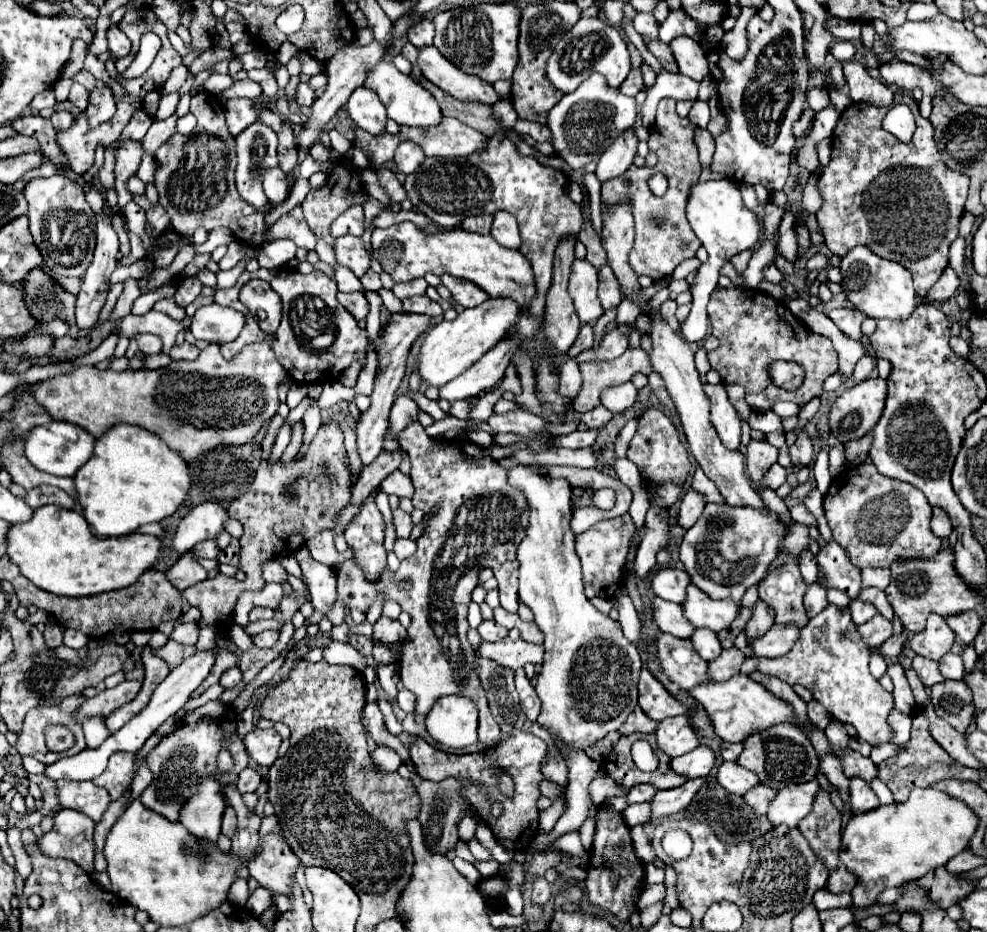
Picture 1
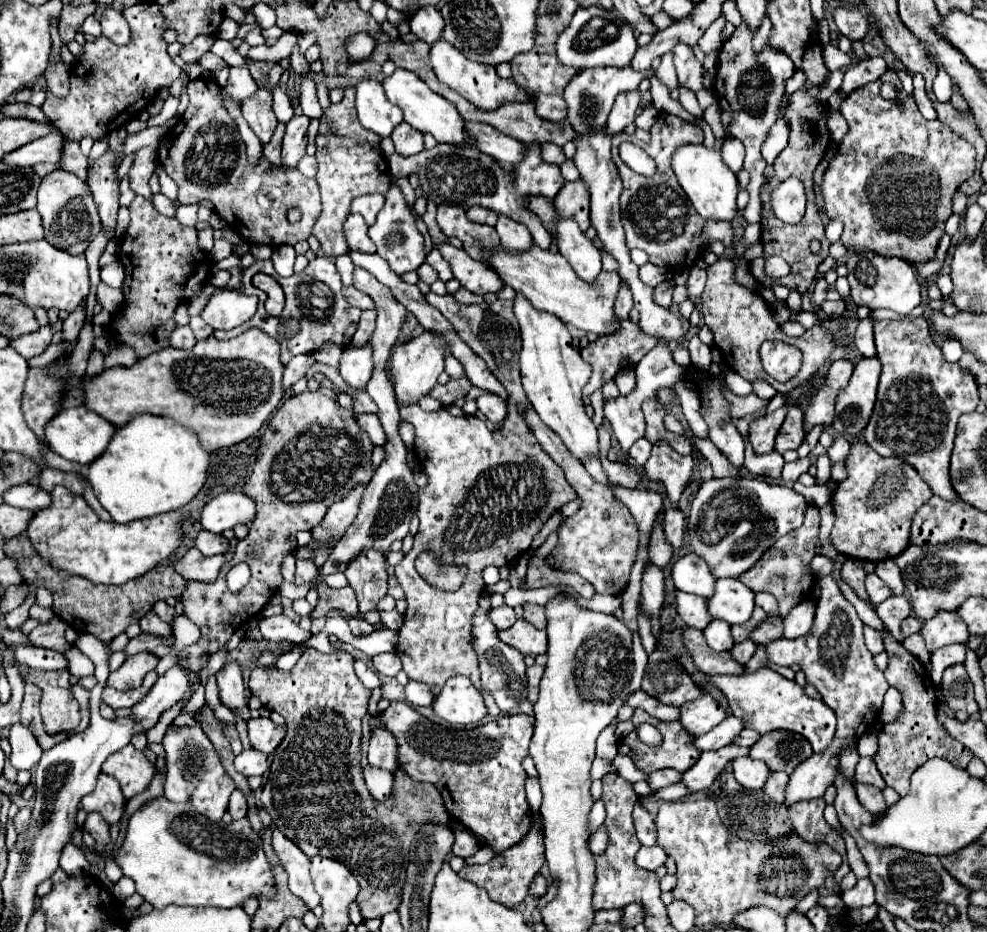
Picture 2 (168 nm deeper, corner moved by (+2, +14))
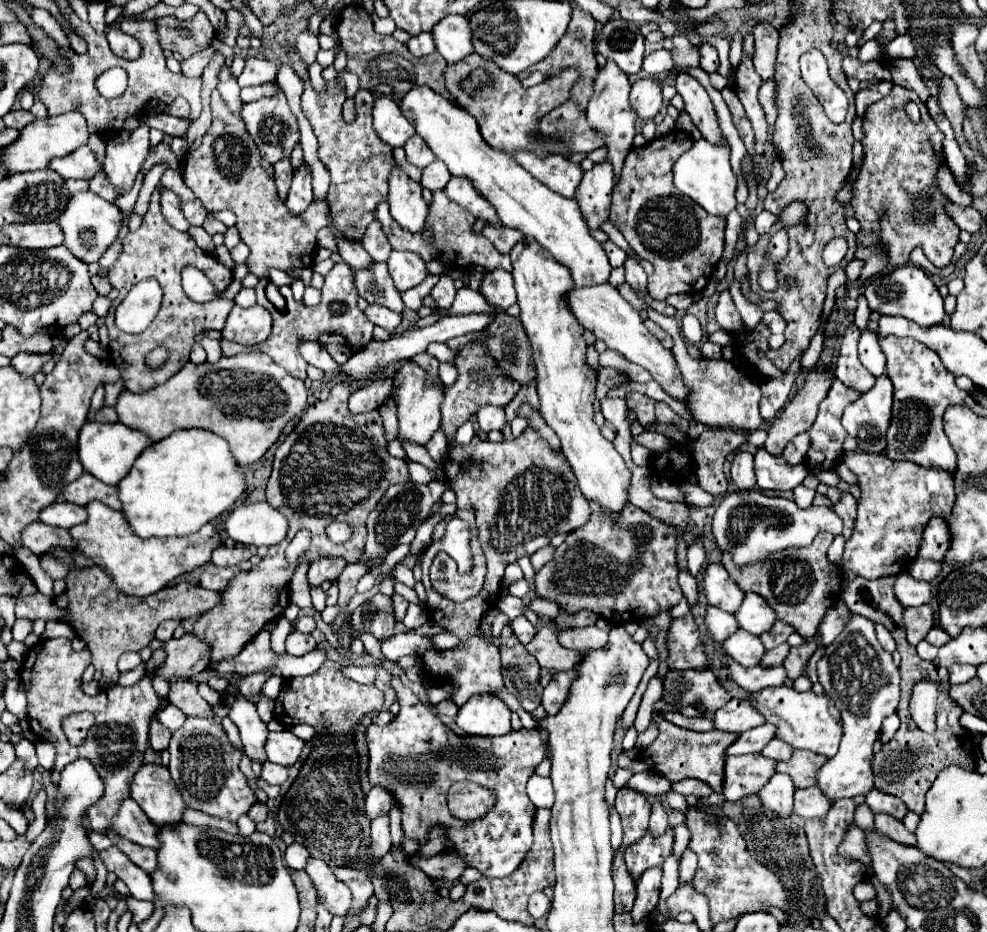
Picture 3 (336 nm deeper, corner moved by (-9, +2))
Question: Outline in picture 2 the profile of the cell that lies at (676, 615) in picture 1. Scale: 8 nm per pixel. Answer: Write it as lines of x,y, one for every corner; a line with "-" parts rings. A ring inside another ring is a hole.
675,591
675,607
677,607
677,615
695,629
703,629
711,617
705,613
705,599
691,595
691,593
683,593
683,591

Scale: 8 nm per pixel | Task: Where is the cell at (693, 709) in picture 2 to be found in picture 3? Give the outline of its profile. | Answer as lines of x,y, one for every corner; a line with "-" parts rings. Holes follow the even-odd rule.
730,699
722,709
716,711
716,719
714,719
716,729
730,733
744,733
762,723
766,721
754,709
750,699

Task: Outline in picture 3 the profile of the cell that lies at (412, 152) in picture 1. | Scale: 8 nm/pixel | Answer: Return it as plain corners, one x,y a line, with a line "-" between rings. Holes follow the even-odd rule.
412,135
412,139
406,141
404,145
404,151
406,151
406,159
408,163
424,169
428,167
432,161
436,161
436,155
434,151
426,145
426,141
420,137
420,135

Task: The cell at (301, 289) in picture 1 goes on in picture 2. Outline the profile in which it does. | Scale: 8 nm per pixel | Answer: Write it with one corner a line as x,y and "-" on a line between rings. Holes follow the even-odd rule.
317,255
301,273
295,273
291,277
281,277
277,275
275,267
271,261
255,261
251,267
242,270
241,281
242,289
240,293
247,292
247,286
251,285
251,277
255,273
267,273
273,275
279,285
285,291
285,309
281,313
281,317
271,317
265,313
265,309
257,309
255,317
251,317
247,323
239,325
233,331
229,331
229,335
237,335
241,331
245,331
247,327
261,327
265,333
269,333
271,337
275,337
281,343
281,355
283,355
283,365
289,363
291,357
301,355
301,353
315,353
323,343
331,341
335,345
347,347
351,343
351,337
357,331
357,323
359,323
359,309
351,307
345,297
341,295
341,279
339,273
335,269
335,263
331,257
325,255

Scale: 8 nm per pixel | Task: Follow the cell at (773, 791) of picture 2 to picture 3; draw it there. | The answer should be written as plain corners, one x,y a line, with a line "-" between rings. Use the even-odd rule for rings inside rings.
798,789
794,797
794,813
804,819
824,819
832,807
832,801
818,789

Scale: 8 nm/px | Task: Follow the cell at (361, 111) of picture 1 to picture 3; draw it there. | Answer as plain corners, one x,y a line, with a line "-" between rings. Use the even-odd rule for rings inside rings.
380,95
374,103
374,129
390,147
402,147
416,133
398,103
388,95

